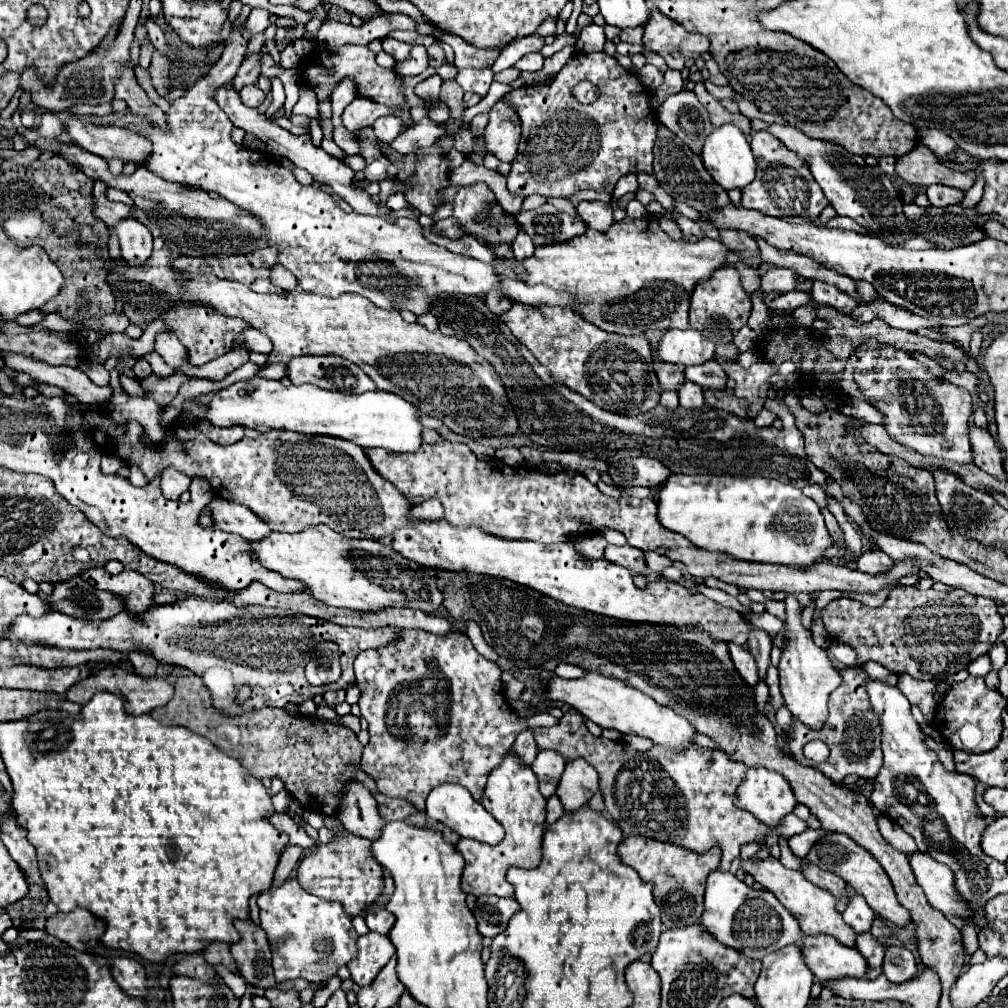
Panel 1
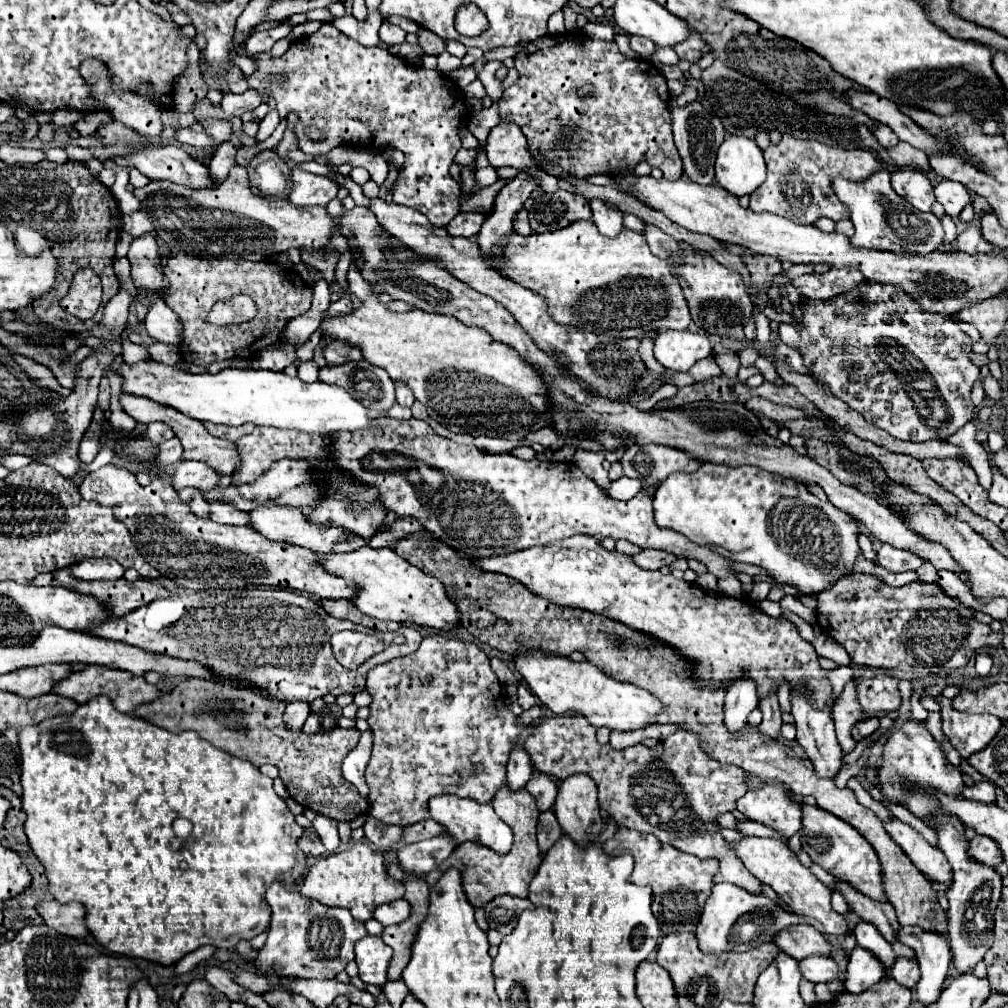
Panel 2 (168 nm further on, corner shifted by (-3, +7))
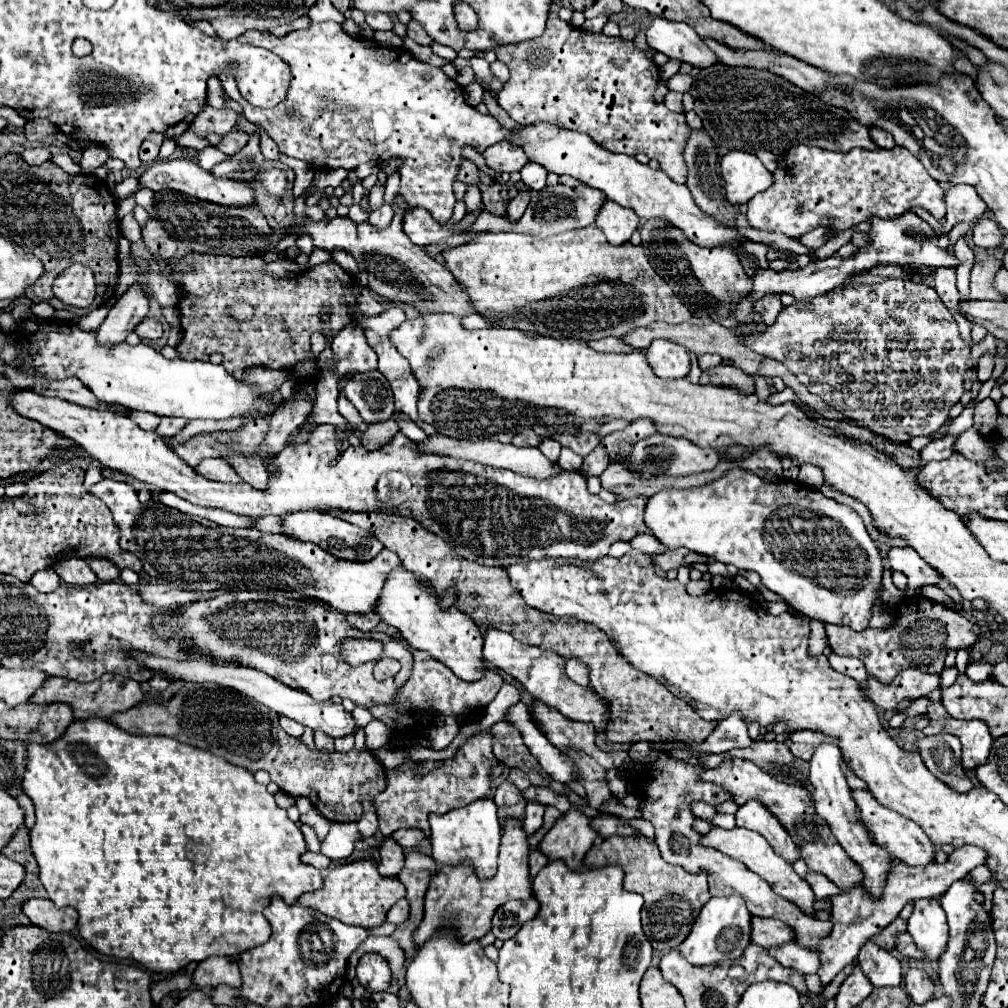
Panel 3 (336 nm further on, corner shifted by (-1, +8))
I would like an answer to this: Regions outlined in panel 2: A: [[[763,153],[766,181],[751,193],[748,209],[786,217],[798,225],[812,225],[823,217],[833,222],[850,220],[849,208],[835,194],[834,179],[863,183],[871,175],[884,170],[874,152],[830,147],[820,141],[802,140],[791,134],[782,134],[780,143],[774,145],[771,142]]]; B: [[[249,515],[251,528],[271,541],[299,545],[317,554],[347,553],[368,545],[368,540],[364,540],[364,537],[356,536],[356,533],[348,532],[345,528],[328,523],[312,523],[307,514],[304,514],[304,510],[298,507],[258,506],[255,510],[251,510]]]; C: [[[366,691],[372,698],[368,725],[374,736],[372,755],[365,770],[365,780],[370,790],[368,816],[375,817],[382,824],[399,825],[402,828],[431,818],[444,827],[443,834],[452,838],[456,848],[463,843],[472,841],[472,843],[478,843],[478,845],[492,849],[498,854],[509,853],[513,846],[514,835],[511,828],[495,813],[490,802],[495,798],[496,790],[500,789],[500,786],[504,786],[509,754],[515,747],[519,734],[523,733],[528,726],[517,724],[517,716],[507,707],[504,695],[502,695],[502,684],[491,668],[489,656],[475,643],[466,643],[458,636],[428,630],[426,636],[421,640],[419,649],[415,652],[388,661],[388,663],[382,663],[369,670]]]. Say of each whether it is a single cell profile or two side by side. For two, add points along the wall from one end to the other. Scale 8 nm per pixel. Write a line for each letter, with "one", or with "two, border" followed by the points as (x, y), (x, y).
A: one
B: one
C: two, border (489, 803), (456, 794), (438, 794), (427, 803), (430, 817)

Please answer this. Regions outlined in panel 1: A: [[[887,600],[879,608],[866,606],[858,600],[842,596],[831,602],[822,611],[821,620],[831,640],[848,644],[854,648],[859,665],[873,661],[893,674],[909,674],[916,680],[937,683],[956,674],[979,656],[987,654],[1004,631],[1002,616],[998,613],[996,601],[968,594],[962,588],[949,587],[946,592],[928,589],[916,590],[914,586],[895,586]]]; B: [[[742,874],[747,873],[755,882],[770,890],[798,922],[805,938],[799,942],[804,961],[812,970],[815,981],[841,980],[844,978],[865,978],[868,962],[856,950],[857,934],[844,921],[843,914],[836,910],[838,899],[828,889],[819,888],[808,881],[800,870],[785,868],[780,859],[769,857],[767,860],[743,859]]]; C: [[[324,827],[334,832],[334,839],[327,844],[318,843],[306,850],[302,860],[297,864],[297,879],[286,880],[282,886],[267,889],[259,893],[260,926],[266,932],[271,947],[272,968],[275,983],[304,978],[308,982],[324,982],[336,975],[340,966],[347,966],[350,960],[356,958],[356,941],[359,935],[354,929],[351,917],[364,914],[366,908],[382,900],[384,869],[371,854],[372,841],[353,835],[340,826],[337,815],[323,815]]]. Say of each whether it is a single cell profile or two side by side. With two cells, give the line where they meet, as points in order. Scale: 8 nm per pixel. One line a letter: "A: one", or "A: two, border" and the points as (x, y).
A: one
B: two, border (805, 936), (832, 935), (841, 943), (854, 947)
C: two, border (297, 879), (299, 885), (306, 891), (324, 899), (337, 900), (351, 916)

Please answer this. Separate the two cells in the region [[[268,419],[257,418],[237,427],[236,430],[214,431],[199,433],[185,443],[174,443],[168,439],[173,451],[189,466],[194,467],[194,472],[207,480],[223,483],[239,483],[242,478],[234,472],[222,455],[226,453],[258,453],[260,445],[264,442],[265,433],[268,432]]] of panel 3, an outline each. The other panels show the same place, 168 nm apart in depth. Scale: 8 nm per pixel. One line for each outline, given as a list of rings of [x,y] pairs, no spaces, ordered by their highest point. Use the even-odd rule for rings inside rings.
[[[257,418],[236,430],[199,433],[185,443],[174,443],[172,439],[168,442],[185,463],[194,467],[204,458],[218,458],[226,453],[258,453],[268,428],[268,419]]]
[[[222,457],[218,458],[204,458],[200,463],[194,466],[194,472],[207,480],[223,483],[239,483],[242,478],[234,472],[226,460]]]

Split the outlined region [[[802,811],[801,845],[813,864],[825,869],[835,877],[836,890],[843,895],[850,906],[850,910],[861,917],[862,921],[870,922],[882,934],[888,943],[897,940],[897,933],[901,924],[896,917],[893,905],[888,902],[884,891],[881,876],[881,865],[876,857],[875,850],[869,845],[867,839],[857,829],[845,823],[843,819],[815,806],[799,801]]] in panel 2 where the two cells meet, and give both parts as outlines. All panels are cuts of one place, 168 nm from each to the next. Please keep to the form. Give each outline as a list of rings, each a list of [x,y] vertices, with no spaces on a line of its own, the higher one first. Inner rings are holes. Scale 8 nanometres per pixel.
[[[799,801],[799,804],[802,811],[802,850],[807,852],[813,864],[825,869],[832,877],[839,878],[839,881],[854,886],[854,889],[858,889],[859,893],[864,893],[866,897],[873,900],[887,900],[879,858],[876,857],[875,850],[867,839],[849,823],[820,809],[817,804],[812,806],[802,801]]]
[[[839,878],[835,880],[835,887],[856,916],[875,925],[888,943],[897,940],[897,933],[902,925],[896,917],[895,908],[888,900],[880,901],[866,897],[864,893],[859,893],[858,889],[854,889],[854,886],[839,881]]]

